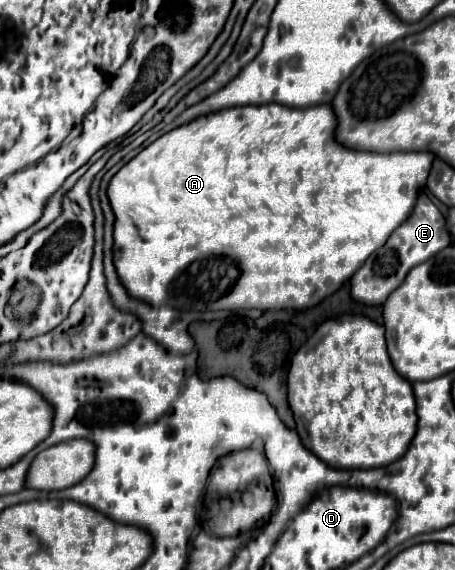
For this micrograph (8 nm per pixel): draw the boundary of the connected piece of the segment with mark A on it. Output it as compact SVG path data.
M262 104L262 106L236 106L224 108L214 114L198 116L186 126L178 126L168 134L160 136L148 148L144 148L136 158L132 158L110 182L108 196L112 210L116 214L114 222L114 266L126 286L126 290L152 306L172 306L178 310L236 310L236 308L260 308L260 310L280 310L294 308L306 310L316 306L326 296L334 294L354 272L364 264L364 260L388 240L388 236L410 216L418 192L426 186L430 166L434 162L432 152L364 152L354 148L344 148L336 142L336 116L332 116L330 104L318 104L310 108L288 108L282 104Z

